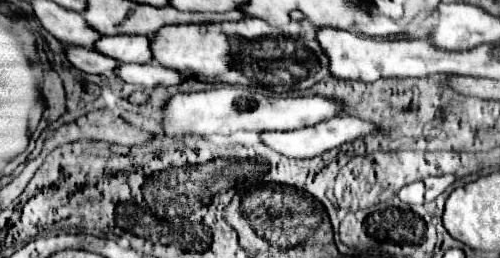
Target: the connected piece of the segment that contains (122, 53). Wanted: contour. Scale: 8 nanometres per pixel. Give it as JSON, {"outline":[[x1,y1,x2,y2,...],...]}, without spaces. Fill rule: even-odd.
{"outline":[[146,35,100,37,94,49,122,63,148,63,150,61,150,37]]}

